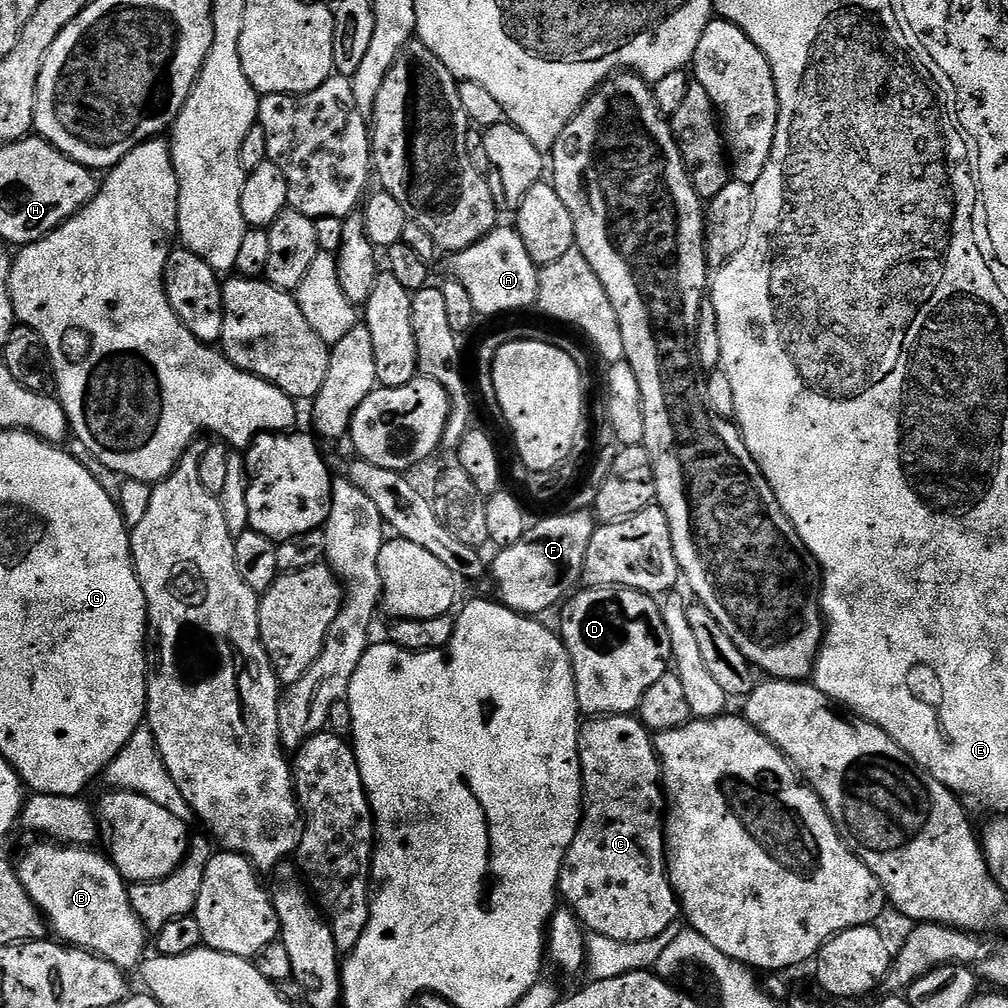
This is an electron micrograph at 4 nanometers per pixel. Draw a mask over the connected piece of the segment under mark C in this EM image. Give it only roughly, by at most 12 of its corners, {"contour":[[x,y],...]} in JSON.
{"contour":[[580,730],[582,815],[559,895],[641,944],[681,919],[653,733]]}

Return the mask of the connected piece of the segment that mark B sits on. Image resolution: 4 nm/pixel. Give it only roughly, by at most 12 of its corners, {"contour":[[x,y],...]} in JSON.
{"contour":[[32,844],[18,871],[65,945],[129,970],[146,929],[103,851]]}

